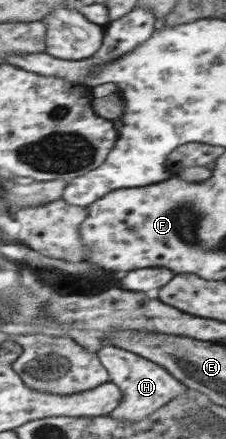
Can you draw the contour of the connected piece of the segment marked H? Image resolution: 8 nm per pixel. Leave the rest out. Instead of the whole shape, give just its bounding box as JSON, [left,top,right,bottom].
[98,344,188,421]

